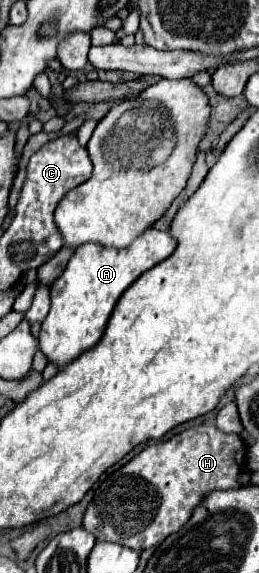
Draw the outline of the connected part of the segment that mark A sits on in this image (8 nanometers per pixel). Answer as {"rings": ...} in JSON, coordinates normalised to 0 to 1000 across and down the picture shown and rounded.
{"rings":[[[602,398],[564,401],[486,433],[386,433],[386,426],[309,429],[270,450],[255,471],[232,478],[232,485],[216,485],[208,499],[193,499],[201,534],[147,586],[154,611],[185,632],[247,642],[247,635],[270,635],[324,611],[355,607],[394,590],[409,562],[471,510],[564,471],[641,454],[672,433],[680,419],[649,405],[618,405]]]}

